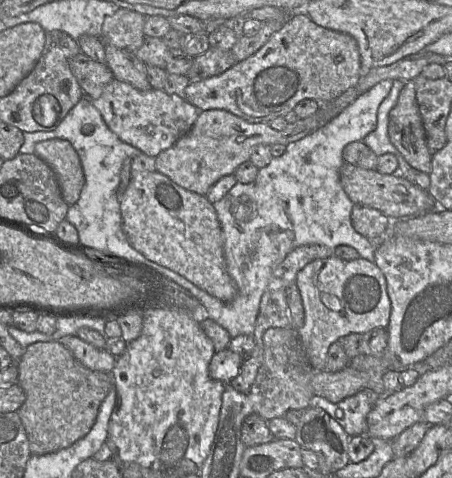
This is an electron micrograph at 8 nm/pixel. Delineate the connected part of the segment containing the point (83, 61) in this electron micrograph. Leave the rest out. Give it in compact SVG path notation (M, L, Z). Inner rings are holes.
M83 53L70 58L69 67L84 95L90 99L99 98L105 87L114 80L106 63L98 63Z

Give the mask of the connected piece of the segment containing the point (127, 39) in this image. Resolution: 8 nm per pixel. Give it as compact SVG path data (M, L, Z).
M119 8L113 15L106 16L102 25L101 40L130 52L136 52L143 44L146 16L138 12Z

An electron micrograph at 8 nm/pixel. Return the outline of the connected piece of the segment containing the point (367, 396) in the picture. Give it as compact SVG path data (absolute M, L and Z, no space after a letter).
M369 388L338 403L332 403L324 397L314 395L310 400L310 407L322 408L343 427L350 437L353 437L366 435L367 416L380 397Z

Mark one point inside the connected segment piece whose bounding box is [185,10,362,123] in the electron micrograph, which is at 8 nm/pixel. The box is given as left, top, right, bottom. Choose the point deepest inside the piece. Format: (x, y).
(302, 60)

